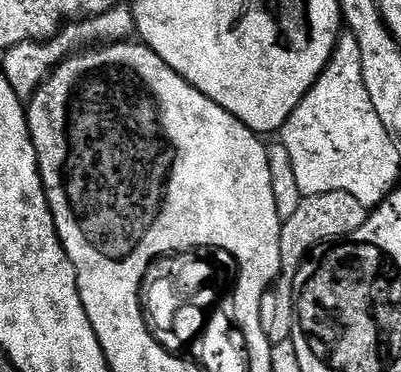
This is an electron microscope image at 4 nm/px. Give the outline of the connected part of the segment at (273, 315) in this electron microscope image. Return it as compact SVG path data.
M340 191L339 193L306 195L302 198L299 209L295 209L295 214L284 219L279 241L281 274L278 275L276 283L261 298L261 308L259 309L259 321L263 325L263 333L267 333L270 343L285 345L293 338L295 284L298 282L299 272L310 254L322 245L340 241L355 229L359 229L365 224L366 214L366 207L359 201L355 201L355 197L351 197L351 193Z

